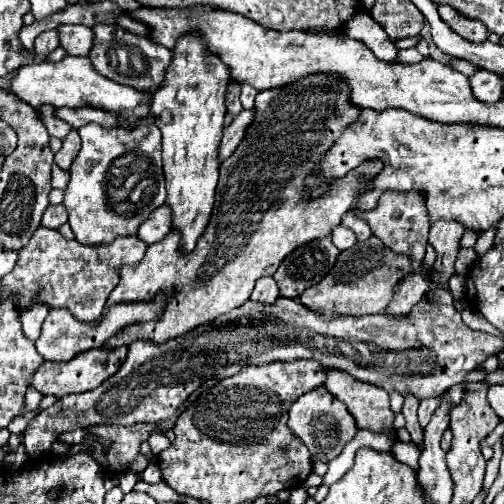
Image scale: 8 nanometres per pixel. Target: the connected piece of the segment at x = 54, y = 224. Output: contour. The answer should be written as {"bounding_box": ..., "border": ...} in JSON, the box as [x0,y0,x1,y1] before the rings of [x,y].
{"bounding_box":[42,204,66,228],"border":[[[62,204],[58,206],[48,206],[44,216],[42,216],[42,226],[44,228],[58,228],[66,222],[66,208]]]}

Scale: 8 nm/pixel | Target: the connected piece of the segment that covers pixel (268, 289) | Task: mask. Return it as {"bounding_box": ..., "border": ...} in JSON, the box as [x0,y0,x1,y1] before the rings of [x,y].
{"bounding_box":[250,278,278,304],"border":[[[260,278],[250,296],[250,300],[264,302],[264,304],[272,304],[276,298],[278,298],[278,286],[276,286],[274,278]]]}

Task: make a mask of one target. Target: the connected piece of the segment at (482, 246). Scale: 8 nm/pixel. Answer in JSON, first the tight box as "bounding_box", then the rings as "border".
{"bounding_box":[474,226,497,257],"border":[[[493,226],[485,232],[482,232],[478,238],[474,247],[477,257],[483,256],[494,244],[497,227]]]}

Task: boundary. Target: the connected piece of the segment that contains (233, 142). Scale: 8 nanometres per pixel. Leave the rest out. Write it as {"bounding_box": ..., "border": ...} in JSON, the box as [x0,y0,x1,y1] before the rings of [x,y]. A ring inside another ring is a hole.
{"bounding_box":[218,110,254,162],"border":[[[242,110],[230,126],[224,128],[224,144],[220,144],[218,148],[218,162],[224,162],[224,158],[228,158],[232,154],[232,150],[236,150],[236,146],[240,144],[240,140],[244,138],[244,130],[246,126],[252,122],[254,110]]]}

